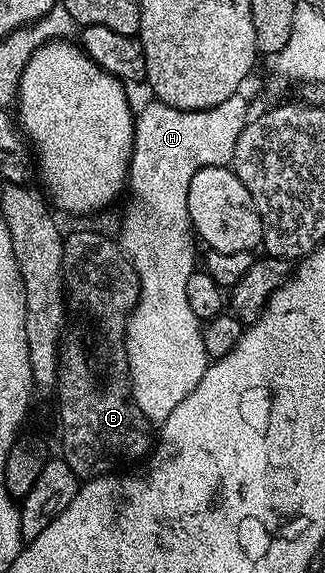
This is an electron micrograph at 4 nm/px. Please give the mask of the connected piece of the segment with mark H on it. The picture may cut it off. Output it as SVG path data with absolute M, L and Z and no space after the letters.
M233 96L220 102L220 106L199 112L176 110L157 98L150 98L136 112L134 148L130 151L128 173L128 188L129 191L134 191L134 205L122 220L120 247L134 263L140 282L140 294L126 327L124 351L126 371L130 377L130 395L154 426L161 425L168 414L172 414L172 410L176 410L176 406L180 406L180 402L184 402L184 398L188 398L188 394L196 390L196 382L200 382L200 378L204 378L206 373L208 357L202 337L203 321L192 314L187 301L187 281L196 271L196 233L188 214L188 186L192 186L192 178L196 178L200 170L208 166L224 168L233 161L236 138L240 138L252 116L244 96Z

